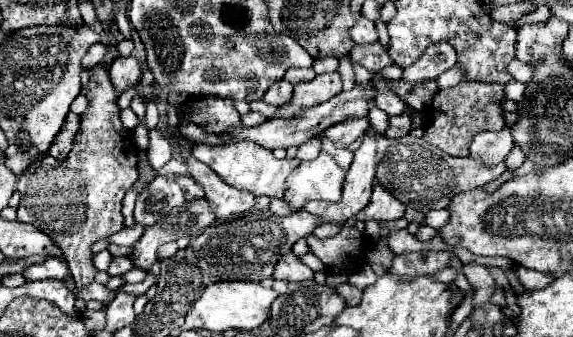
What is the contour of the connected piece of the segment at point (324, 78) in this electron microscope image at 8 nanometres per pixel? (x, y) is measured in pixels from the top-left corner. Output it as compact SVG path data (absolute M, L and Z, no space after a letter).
M338 72L320 74L312 82L304 82L304 86L294 86L292 102L286 106L280 106L280 118L294 118L294 114L300 114L304 108L318 106L332 96L342 92L342 80Z

